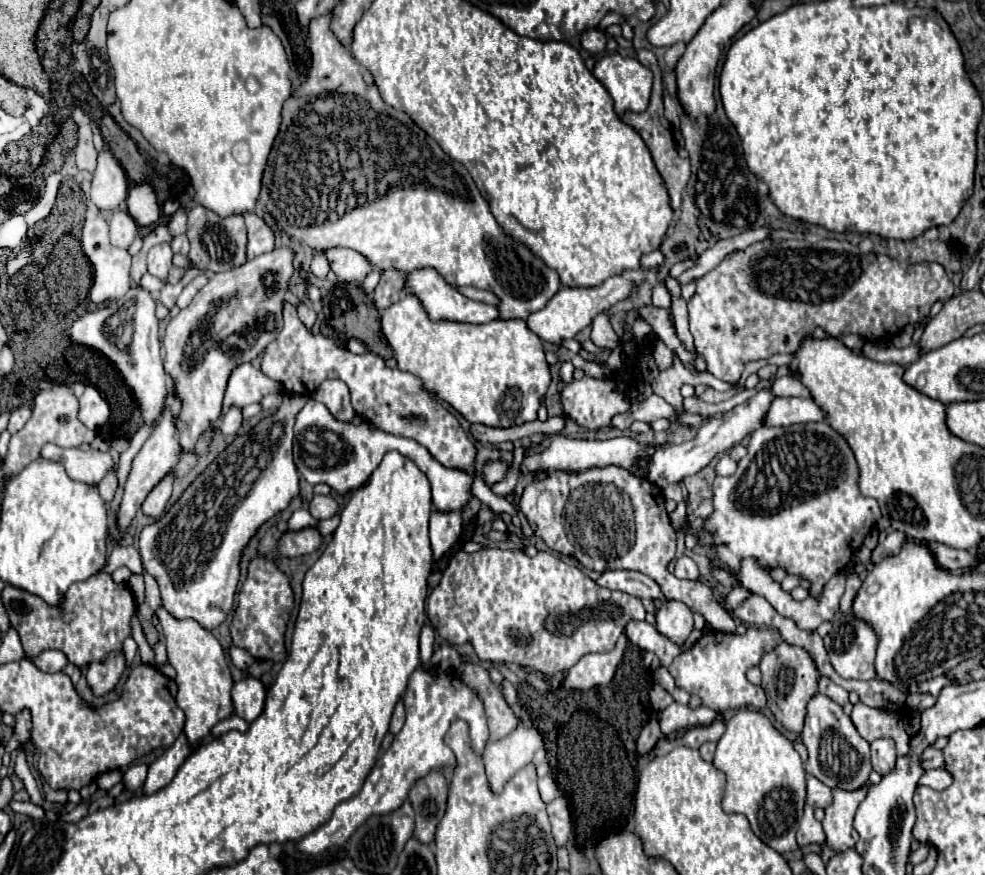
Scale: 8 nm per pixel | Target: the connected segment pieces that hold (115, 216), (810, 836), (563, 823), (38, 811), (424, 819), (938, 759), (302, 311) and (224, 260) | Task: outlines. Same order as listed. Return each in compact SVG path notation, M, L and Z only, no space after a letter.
M115 210L109 218L109 236L111 236L111 244L127 250L137 236L135 220L125 210Z
M805 804L805 814L803 814L803 820L801 820L799 830L797 830L797 842L801 848L805 848L809 844L823 844L825 842L821 822L815 820L813 808L809 804Z
M559 796L551 804L547 804L547 814L549 814L549 824L553 832L553 840L557 846L565 846L569 840L569 834L573 830L571 814L567 808L567 798Z
M30 801L11 802L9 806L11 806L15 812L28 815L35 821L42 820L46 815L45 811L40 806L37 806Z
M439 770L421 778L409 792L409 802L415 808L415 840L433 844L439 820L447 810L449 786Z
M927 748L927 752L923 752L923 756L921 756L921 764L923 764L923 770L941 768L943 766L943 754L935 748Z
M299 304L297 312L299 312L299 318L303 320L305 328L311 332L311 330L313 330L313 326L315 326L315 312L313 312L309 306L305 306L305 304Z
M195 206L187 216L189 216L187 236L191 240L189 258L193 258L191 262L195 262L197 268L205 268L205 272L225 272L247 262L247 254L245 254L247 230L243 216L221 218L215 212L205 210L203 206Z

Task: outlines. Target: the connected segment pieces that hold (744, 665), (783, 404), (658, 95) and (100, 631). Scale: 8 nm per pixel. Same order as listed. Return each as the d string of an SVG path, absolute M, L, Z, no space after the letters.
M749 628L743 636L727 632L707 632L703 634L689 650L681 652L669 666L669 674L675 678L675 686L683 688L689 694L697 694L701 704L713 708L715 712L739 710L753 706L763 712L767 698L761 686L747 682L745 672L753 666L759 666L761 658L781 644L781 636L769 628Z
M777 398L767 412L765 426L791 426L821 420L825 420L825 412L811 398Z
M637 50L637 60L647 66L651 72L653 72L653 90L651 90L651 100L649 100L649 106L645 112L625 112L621 118L623 122L627 122L629 126L633 126L639 136L645 140L653 160L655 160L655 166L659 170L659 174L663 176L665 184L667 184L667 190L669 190L669 196L671 196L671 206L673 208L679 208L681 206L681 192L691 176L691 170L689 170L689 160L683 160L679 158L677 154L677 148L675 148L675 142L673 142L673 134L671 134L671 124L665 120L663 116L663 78L661 78L661 70L659 70L659 64L657 64L657 58L653 52L649 50Z
M95 574L85 582L69 588L59 606L49 606L39 596L25 590L5 586L1 592L11 626L19 632L27 656L37 656L47 648L61 650L67 660L79 668L91 662L103 662L111 652L121 652L123 640L131 636L131 618L135 614L135 598L127 584L115 584L109 574Z

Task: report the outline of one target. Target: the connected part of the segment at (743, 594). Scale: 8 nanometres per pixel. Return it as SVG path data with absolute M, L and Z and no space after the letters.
M737 586L727 596L723 596L721 604L727 612L733 612L735 608L739 608L739 604L743 604L743 600L747 600L747 596L751 596L751 590L747 590L743 586Z

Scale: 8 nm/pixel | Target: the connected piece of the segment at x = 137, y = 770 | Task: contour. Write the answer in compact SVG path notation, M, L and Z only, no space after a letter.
M133 764L125 774L123 774L123 782L127 790L137 790L143 786L147 776L147 764Z

